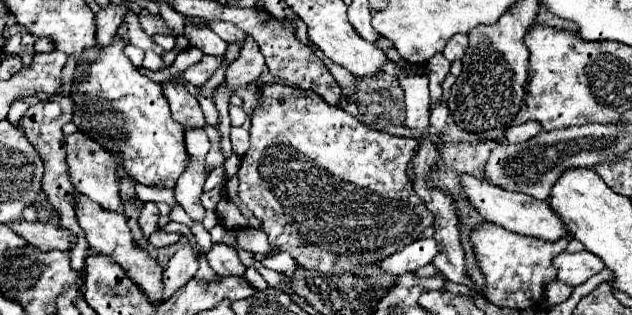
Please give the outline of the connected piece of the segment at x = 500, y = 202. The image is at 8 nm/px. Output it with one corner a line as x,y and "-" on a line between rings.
461,175
459,181
461,181
463,193
465,193
469,205
473,209
477,209
477,213
485,221
495,223
495,225
499,225
507,231
513,231
513,233
519,233
519,235
531,235
531,237
545,239
545,241
557,241
557,239
567,235
563,223
553,213
553,209
549,207
547,201
537,201
537,199
525,195
525,193
513,193
513,191
499,189
499,187
483,181
483,179
477,179
473,175

